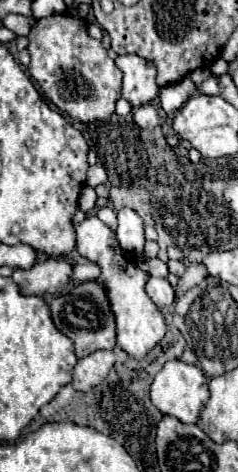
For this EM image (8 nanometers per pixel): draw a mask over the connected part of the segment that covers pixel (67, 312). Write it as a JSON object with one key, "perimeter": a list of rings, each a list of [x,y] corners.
{"perimeter":[[[87,281],[75,285],[67,295],[49,299],[49,309],[55,327],[73,341],[77,357],[85,357],[99,349],[115,349],[115,319],[109,309],[107,295],[103,295],[103,287],[99,287],[99,283]]]}

